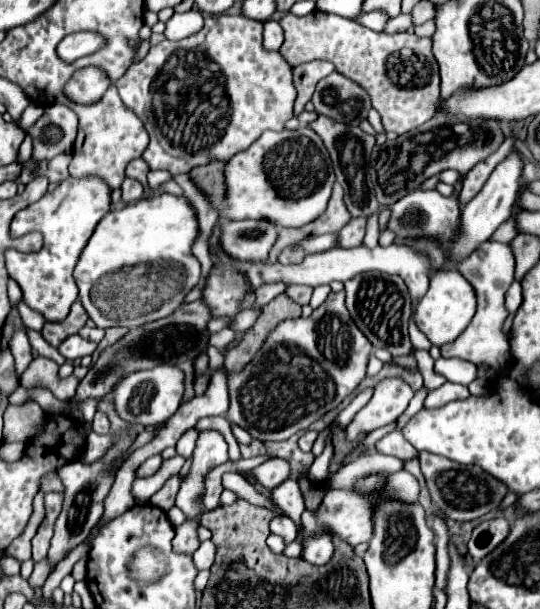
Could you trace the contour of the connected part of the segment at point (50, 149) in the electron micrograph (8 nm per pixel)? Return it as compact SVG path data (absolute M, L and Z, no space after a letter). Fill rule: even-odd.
M60 103L46 107L44 115L28 131L34 137L34 157L38 161L72 149L78 131L78 115ZM58 135L58 137L56 137Z

